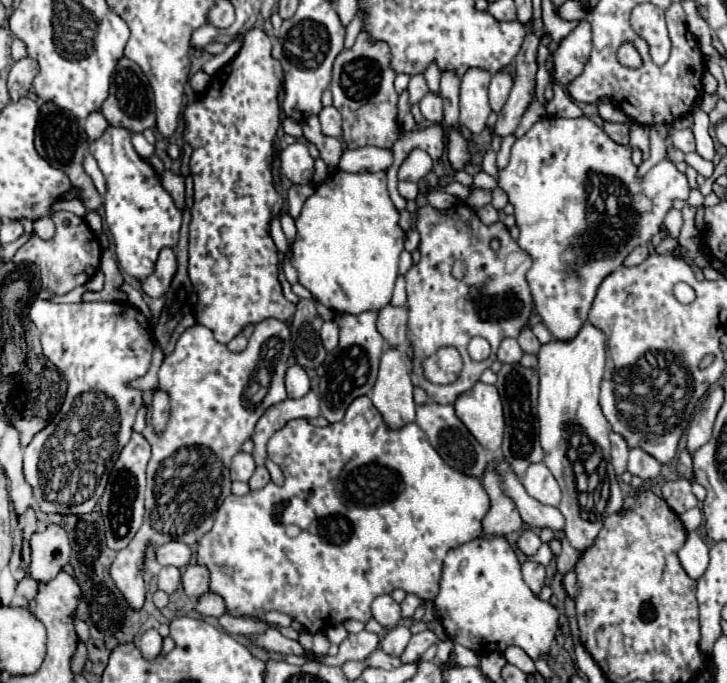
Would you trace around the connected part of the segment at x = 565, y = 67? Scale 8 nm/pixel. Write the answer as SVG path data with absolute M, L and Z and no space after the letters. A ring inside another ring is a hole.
M582 20L558 46L556 50L556 72L554 78L568 86L574 78L582 74L582 68L586 66L586 60L592 52L592 34L590 24Z

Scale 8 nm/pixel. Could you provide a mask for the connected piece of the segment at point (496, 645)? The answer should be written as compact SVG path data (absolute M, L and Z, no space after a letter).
M500 536L474 538L448 552L434 608L450 640L464 644L476 654L504 652L516 644L536 660L548 654L558 630L558 610L530 592L522 580L514 548Z

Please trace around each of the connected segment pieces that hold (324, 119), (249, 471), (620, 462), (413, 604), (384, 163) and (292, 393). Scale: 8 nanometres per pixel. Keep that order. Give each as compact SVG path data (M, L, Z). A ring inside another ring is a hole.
M334 106L322 108L318 118L320 118L320 124L322 124L324 136L342 136L342 128L340 128L342 118L340 118L340 112Z
M238 452L234 458L232 458L232 466L230 466L230 478L232 482L234 480L240 480L240 482L248 482L250 476L254 474L256 470L256 464L252 460L250 454L246 452Z
M610 432L610 442L612 442L612 464L614 464L614 470L616 470L616 474L622 474L626 470L628 444L616 432Z
M408 594L406 596L406 600L402 602L402 618L412 618L412 614L414 614L414 610L418 608L422 604L422 600L418 598L418 596L414 596L414 594Z
M358 148L358 150L344 150L338 168L344 172L380 172L388 170L392 164L390 150L384 148Z
M290 366L286 372L286 392L288 398L302 398L310 392L310 378L300 366Z

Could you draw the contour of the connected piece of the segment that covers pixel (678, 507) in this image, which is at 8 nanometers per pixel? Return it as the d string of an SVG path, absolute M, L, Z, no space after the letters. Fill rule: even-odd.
M674 480L674 482L666 482L662 488L662 498L668 502L668 506L676 512L676 514L684 514L688 508L694 508L698 504L696 496L690 490L690 482L688 480Z

